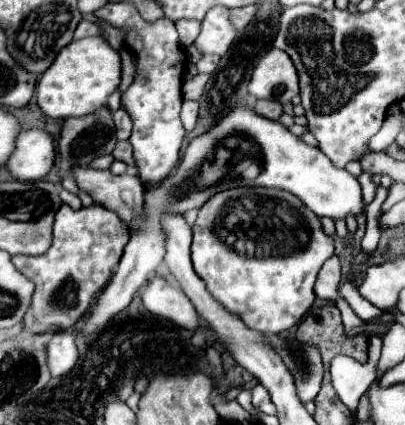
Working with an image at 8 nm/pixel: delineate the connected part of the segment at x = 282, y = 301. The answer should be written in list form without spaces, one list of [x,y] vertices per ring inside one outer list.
[[[248,187],[220,191],[200,207],[192,231],[192,263],[196,273],[206,281],[212,297],[248,327],[274,335],[288,331],[308,313],[316,299],[316,275],[322,263],[334,253],[334,241],[324,235],[318,217],[298,197],[280,189]]]

